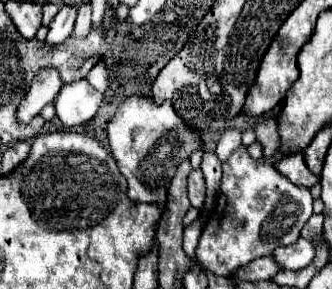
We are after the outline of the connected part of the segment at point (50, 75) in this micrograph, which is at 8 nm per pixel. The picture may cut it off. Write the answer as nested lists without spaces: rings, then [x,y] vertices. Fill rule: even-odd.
[[[56,69],[38,71],[36,79],[32,79],[32,87],[28,89],[28,95],[22,99],[18,107],[18,121],[28,123],[32,117],[36,117],[44,105],[54,101],[60,87],[62,87],[62,79]]]

